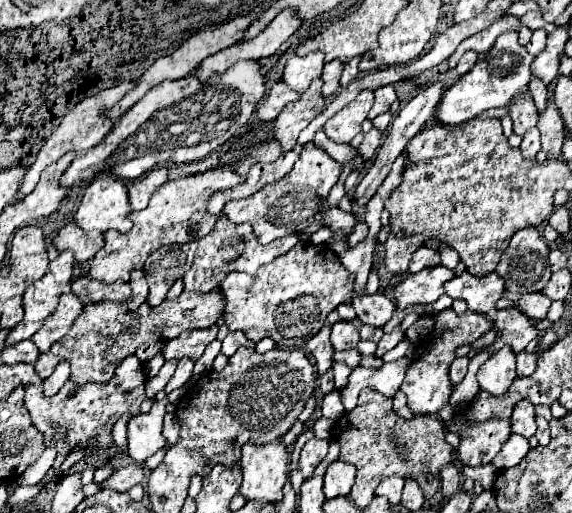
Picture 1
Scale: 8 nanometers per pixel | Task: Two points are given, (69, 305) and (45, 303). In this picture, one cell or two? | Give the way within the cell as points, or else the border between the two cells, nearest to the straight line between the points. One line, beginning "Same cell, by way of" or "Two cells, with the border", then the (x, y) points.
Two cells, with the border (31, 340), (31, 337), (43, 326), (45, 319), (50, 317), (57, 308), (61, 295), (69, 291)

